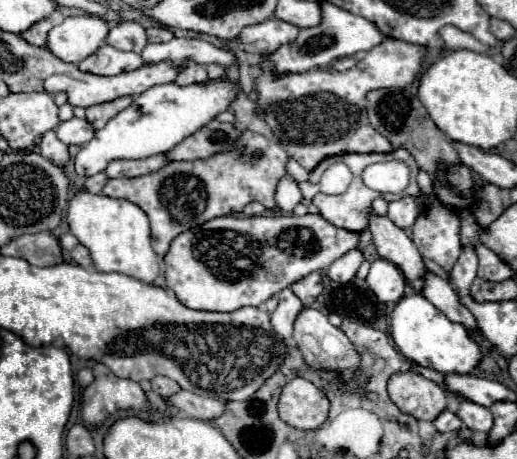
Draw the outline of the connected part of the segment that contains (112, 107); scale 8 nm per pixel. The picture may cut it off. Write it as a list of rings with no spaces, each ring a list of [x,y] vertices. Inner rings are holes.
[[[123,97],[123,99],[115,99],[111,103],[99,103],[95,107],[87,107],[87,121],[91,123],[93,129],[103,129],[107,125],[107,121],[111,117],[115,117],[119,111],[123,111],[125,107],[129,107],[133,101],[133,97]]]

